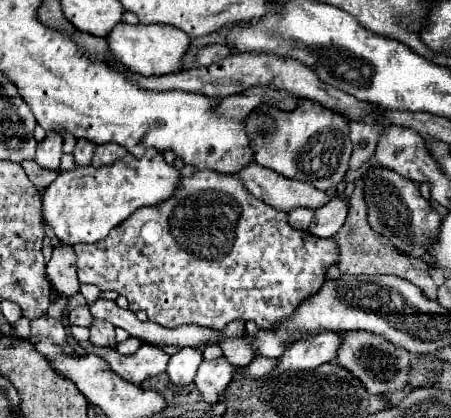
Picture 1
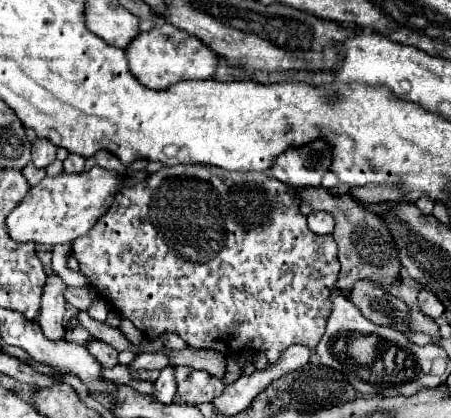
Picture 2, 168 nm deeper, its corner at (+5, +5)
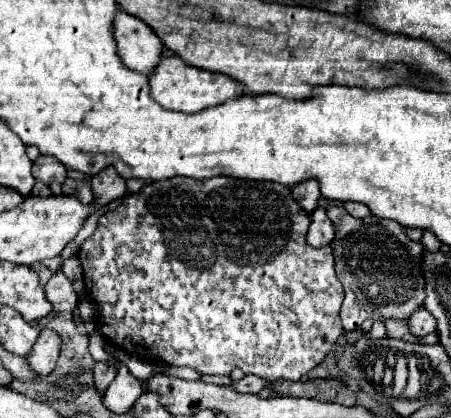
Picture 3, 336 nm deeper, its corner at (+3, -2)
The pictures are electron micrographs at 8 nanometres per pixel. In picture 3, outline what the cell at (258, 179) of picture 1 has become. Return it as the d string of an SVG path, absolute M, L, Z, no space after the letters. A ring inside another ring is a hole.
M331 206L327 212L335 224L335 240L331 242L333 256L335 256L335 270L345 288L345 300L341 306L343 328L357 330L361 322L367 318L381 320L381 322L387 322L391 318L407 320L413 312L417 312L417 308L421 308L425 300L425 278L421 270L423 244L409 240L403 226L397 224L395 220L381 220L377 216L353 218L339 206Z

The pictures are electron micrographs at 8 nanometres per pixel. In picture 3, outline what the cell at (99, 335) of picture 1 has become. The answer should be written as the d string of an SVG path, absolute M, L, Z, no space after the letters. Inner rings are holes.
M97 362L95 364L95 370L93 370L93 376L95 376L95 388L99 394L103 394L107 390L107 386L111 384L111 380L115 378L117 370L105 362Z

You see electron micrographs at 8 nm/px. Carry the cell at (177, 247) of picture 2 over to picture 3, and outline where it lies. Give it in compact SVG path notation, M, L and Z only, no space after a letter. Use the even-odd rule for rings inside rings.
M169 178L165 182L145 184L141 192L127 194L115 210L105 212L99 218L97 230L79 248L79 260L83 266L83 282L89 292L91 302L97 306L97 330L117 348L127 354L141 356L149 362L163 362L169 366L191 366L201 374L223 374L229 376L233 368L241 368L245 374L257 374L263 380L301 380L325 356L335 348L337 338L345 332L339 318L339 308L343 302L343 286L335 274L333 250L331 246L309 248L305 242L311 216L301 212L301 206L293 200L291 188L275 182L253 182L237 178Z

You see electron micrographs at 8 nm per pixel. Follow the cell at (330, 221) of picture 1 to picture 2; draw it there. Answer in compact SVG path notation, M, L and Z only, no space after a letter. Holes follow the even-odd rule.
M313 211L309 217L309 229L317 235L327 235L327 233L333 233L333 227L335 227L335 221L333 221L333 215L327 213L327 211Z

